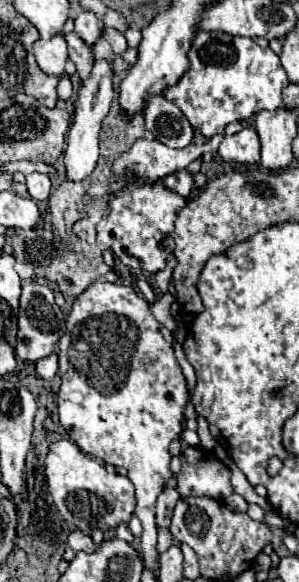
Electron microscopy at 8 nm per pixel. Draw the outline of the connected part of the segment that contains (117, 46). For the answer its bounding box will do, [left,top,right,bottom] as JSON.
[102,26,128,54]

